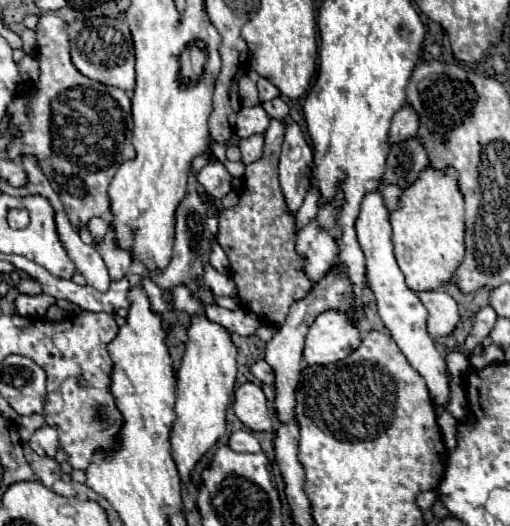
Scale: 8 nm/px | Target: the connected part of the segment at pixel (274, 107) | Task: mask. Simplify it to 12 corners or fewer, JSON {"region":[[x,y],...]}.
{"region":[[281,97],[263,103],[273,119],[283,119],[289,107]]}

